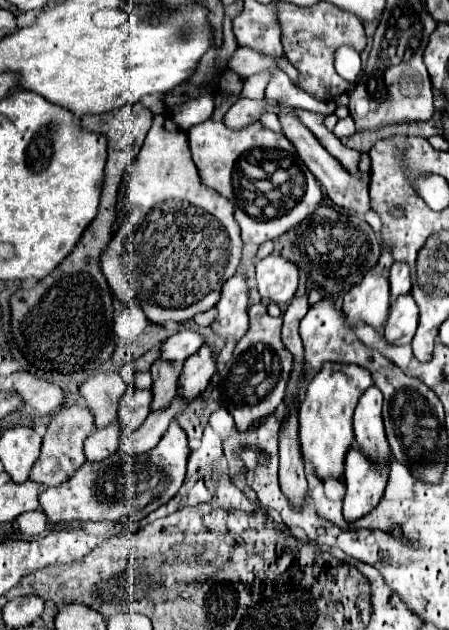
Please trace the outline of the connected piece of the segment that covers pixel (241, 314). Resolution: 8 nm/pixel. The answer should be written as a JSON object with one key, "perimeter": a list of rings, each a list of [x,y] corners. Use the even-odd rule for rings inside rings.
{"perimeter":[[[234,274],[224,286],[220,302],[216,304],[218,316],[212,324],[212,330],[218,332],[224,340],[240,340],[248,330],[248,298],[250,286],[246,286],[244,274]]]}

